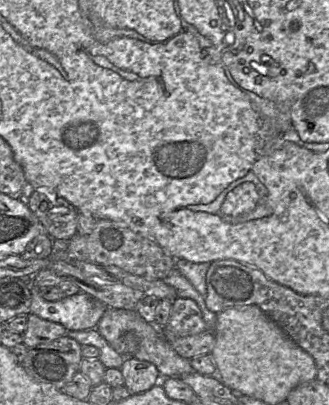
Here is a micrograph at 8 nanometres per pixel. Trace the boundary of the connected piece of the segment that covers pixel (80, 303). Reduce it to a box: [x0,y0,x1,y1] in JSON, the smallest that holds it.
[30,285,107,331]

